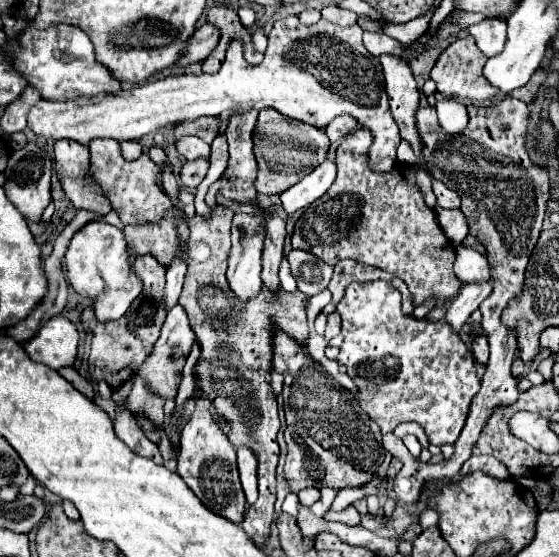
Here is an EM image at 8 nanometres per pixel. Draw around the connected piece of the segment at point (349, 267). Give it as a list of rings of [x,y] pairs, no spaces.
[[[341,260],[339,264],[333,266],[333,278],[329,282],[329,292],[333,294],[333,304],[337,304],[343,298],[347,284],[377,280],[387,281],[397,288],[403,294],[403,310],[405,310],[405,314],[413,312],[411,292],[407,290],[407,286],[405,286],[405,283],[400,278],[389,272],[385,272],[385,270],[381,270],[381,268],[357,264],[353,260]]]

